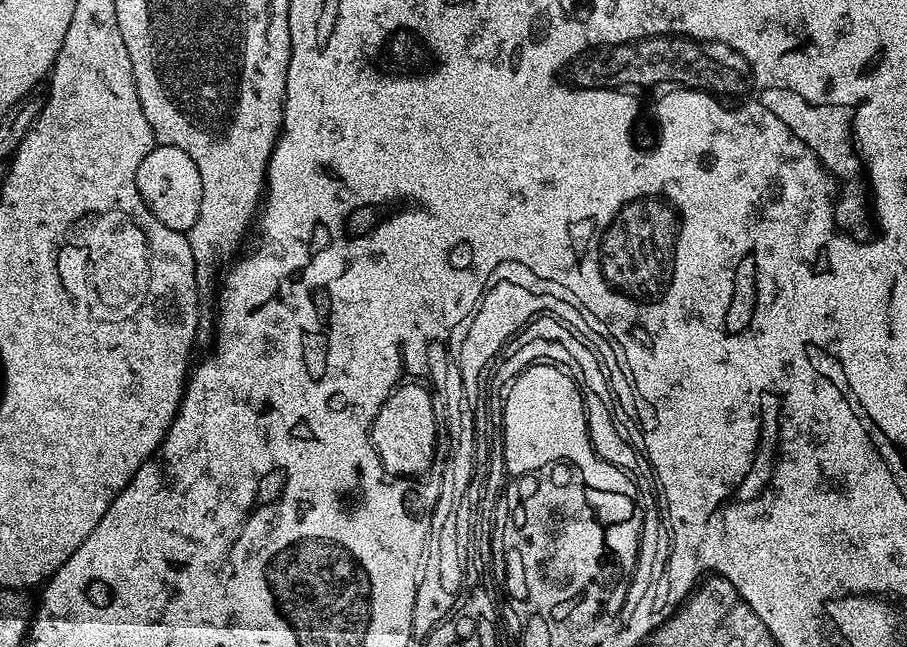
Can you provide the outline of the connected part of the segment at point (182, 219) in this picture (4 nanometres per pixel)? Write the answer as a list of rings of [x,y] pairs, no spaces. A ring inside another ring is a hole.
[[[159,143],[142,160],[135,175],[140,197],[167,229],[187,233],[202,208],[202,176],[197,164],[184,150]]]

